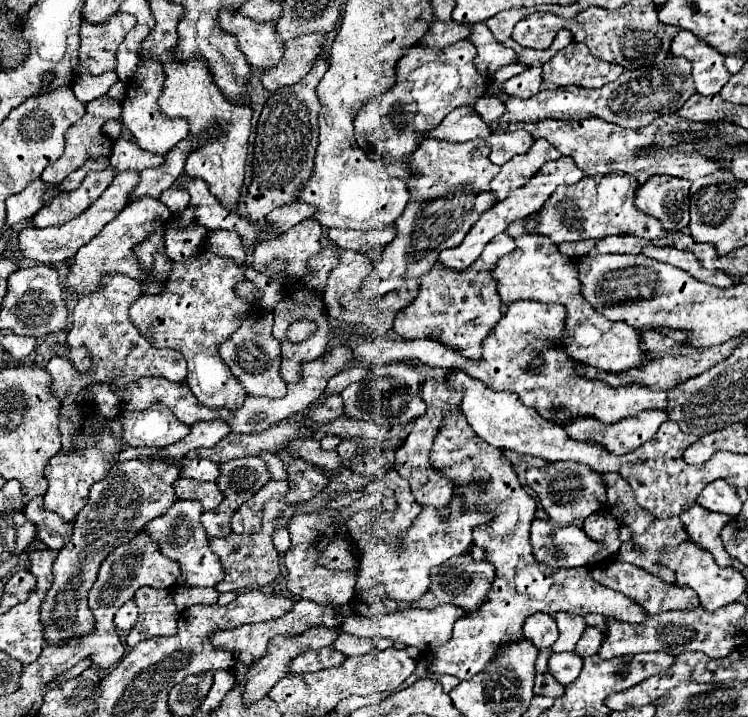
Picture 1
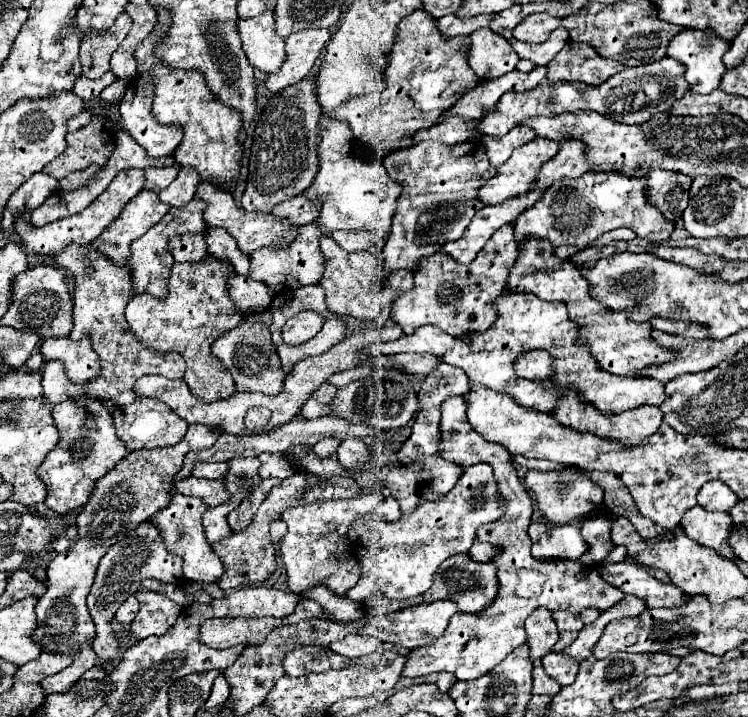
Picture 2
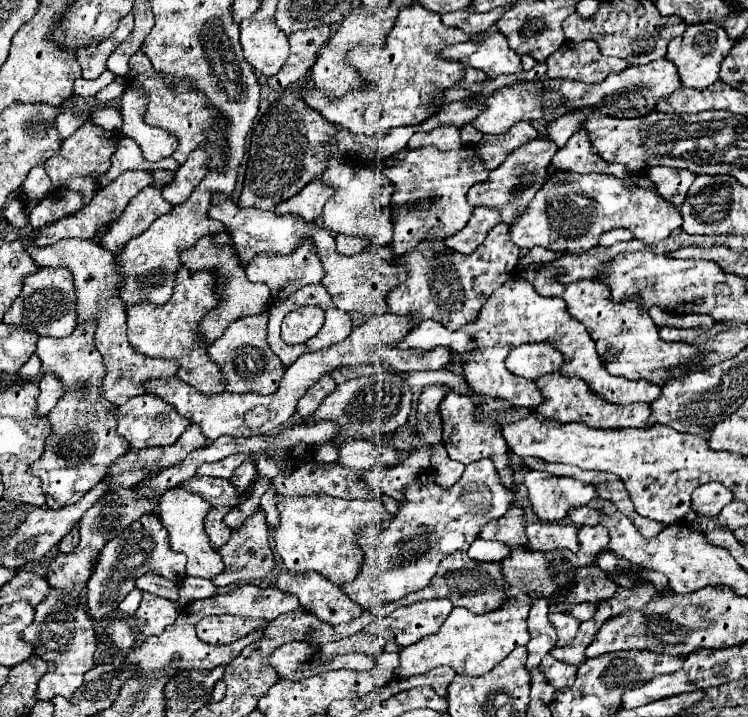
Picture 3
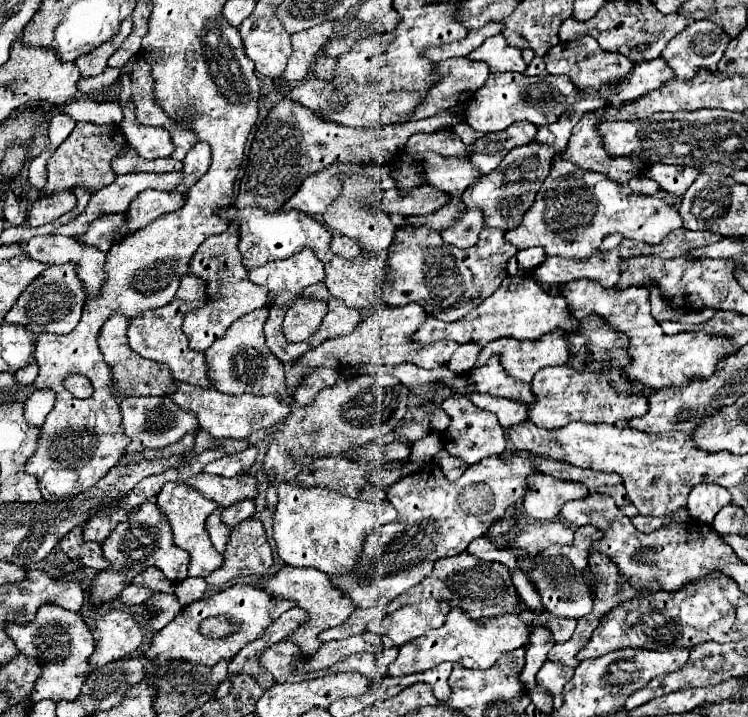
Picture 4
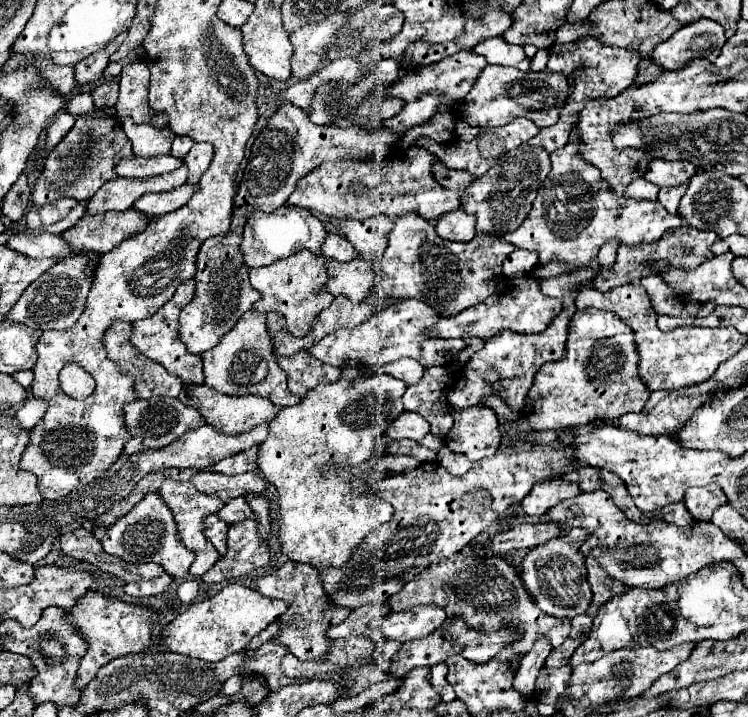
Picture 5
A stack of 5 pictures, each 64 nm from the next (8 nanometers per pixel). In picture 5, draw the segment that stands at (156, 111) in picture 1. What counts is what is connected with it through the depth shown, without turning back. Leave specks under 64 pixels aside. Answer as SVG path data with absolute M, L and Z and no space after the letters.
M124 118L122 130L132 142L132 150L136 156L152 158L160 154L170 154L170 144L174 140L174 134L170 128L154 128L154 126L138 126L130 118Z

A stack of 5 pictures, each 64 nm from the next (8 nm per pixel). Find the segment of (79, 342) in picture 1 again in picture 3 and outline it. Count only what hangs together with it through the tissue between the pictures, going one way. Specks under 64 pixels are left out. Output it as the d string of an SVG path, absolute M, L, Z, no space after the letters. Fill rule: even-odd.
M60 240L60 244L54 244L48 248L30 244L28 254L38 266L64 266L72 272L74 286L76 286L78 324L84 324L90 320L96 322L94 342L106 366L106 376L102 380L100 392L104 394L106 400L110 400L116 406L126 404L130 398L144 394L144 380L176 376L178 362L164 360L164 358L150 358L130 346L126 336L126 306L118 296L122 276L114 262L114 256L108 250L100 248L92 240ZM48 372L40 378L40 396L38 396L38 412L48 414L56 402L64 396L64 386L62 382L56 378L54 372Z

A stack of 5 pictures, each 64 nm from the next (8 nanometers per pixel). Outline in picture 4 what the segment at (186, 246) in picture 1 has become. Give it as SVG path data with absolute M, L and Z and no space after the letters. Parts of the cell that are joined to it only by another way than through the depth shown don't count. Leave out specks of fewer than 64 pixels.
M232 224L220 236L206 238L198 246L194 256L190 258L190 274L196 274L206 280L206 286L208 286L206 292L208 292L208 302L210 302L202 306L200 310L190 312L188 318L184 320L182 330L190 340L190 348L194 350L210 348L220 336L224 336L224 332L234 320L242 318L244 314L252 310L268 306L268 290L258 284L252 284L248 280L248 270L242 266L242 256L238 252L238 226L236 224Z

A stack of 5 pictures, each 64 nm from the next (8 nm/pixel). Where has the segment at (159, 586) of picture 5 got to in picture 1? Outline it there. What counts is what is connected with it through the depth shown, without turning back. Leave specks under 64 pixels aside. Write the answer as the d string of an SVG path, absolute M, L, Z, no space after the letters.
M130 600L118 610L118 614L114 618L114 624L116 624L116 628L120 628L124 632L130 632L136 626L136 616L138 616L138 608L136 608L134 600Z

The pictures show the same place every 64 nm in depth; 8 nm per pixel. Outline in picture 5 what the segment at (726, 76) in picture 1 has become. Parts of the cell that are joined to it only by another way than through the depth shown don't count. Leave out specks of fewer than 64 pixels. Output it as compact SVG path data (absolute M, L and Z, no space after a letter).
M698 20L676 32L666 44L660 44L652 58L666 70L682 70L690 60L706 58L714 62L726 44L724 28L714 20Z

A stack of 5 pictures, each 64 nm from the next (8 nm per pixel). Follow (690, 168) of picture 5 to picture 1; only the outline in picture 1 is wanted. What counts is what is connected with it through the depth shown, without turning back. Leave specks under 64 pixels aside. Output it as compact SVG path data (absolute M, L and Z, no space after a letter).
M652 176L636 192L636 208L662 222L668 234L682 232L690 222L690 180Z

